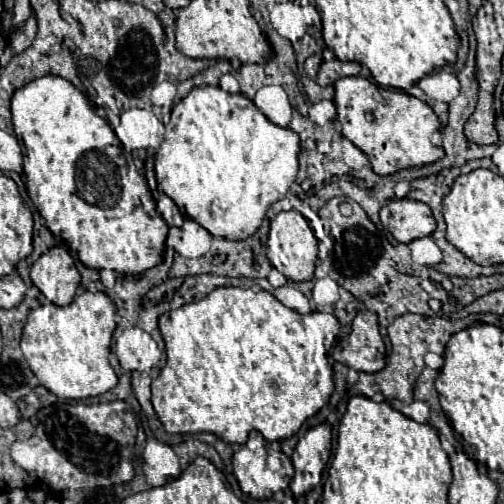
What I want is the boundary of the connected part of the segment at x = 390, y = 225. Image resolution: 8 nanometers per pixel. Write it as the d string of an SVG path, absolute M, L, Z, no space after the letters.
M392 198L386 206L380 210L380 220L386 230L392 232L392 236L398 242L412 242L414 238L424 238L434 232L434 218L430 208L424 202L402 198Z

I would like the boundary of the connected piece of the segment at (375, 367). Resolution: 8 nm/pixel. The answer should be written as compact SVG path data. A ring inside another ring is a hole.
M362 310L356 314L350 334L332 348L332 358L350 368L356 368L358 372L378 372L382 366L386 366L386 346L378 332L378 318L374 312Z

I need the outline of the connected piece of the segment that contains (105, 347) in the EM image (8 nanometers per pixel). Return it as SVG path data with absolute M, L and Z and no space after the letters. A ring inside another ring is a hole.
M86 290L68 306L54 306L48 302L30 310L20 346L30 370L52 394L70 400L90 398L108 392L118 382L118 376L108 362L114 328L114 302L100 290Z

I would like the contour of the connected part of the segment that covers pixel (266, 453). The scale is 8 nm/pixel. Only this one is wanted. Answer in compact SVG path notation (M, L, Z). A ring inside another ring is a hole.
M252 430L248 442L242 444L242 448L234 454L232 466L234 466L234 476L236 476L242 492L246 492L258 500L272 498L274 492L286 490L294 476L292 460L288 456L284 456L281 451L273 450L270 443L262 438L262 434L258 434L258 430Z

